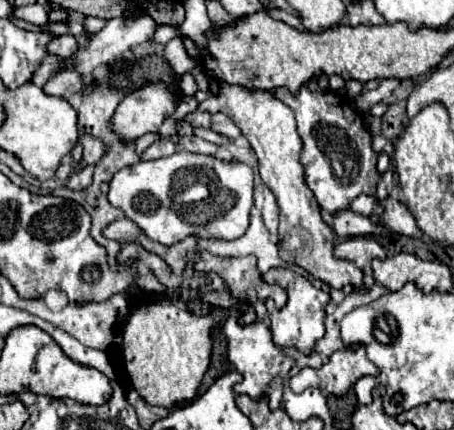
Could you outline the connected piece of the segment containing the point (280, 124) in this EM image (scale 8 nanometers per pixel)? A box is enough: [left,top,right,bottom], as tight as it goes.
[249,91,363,289]

